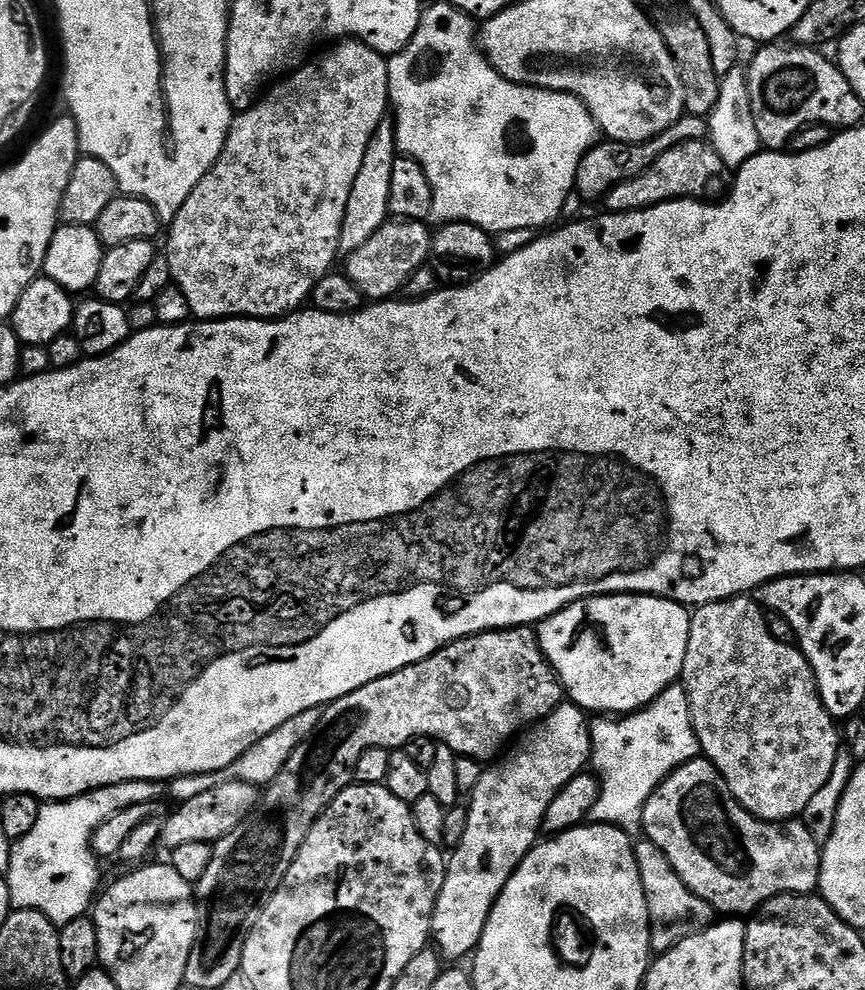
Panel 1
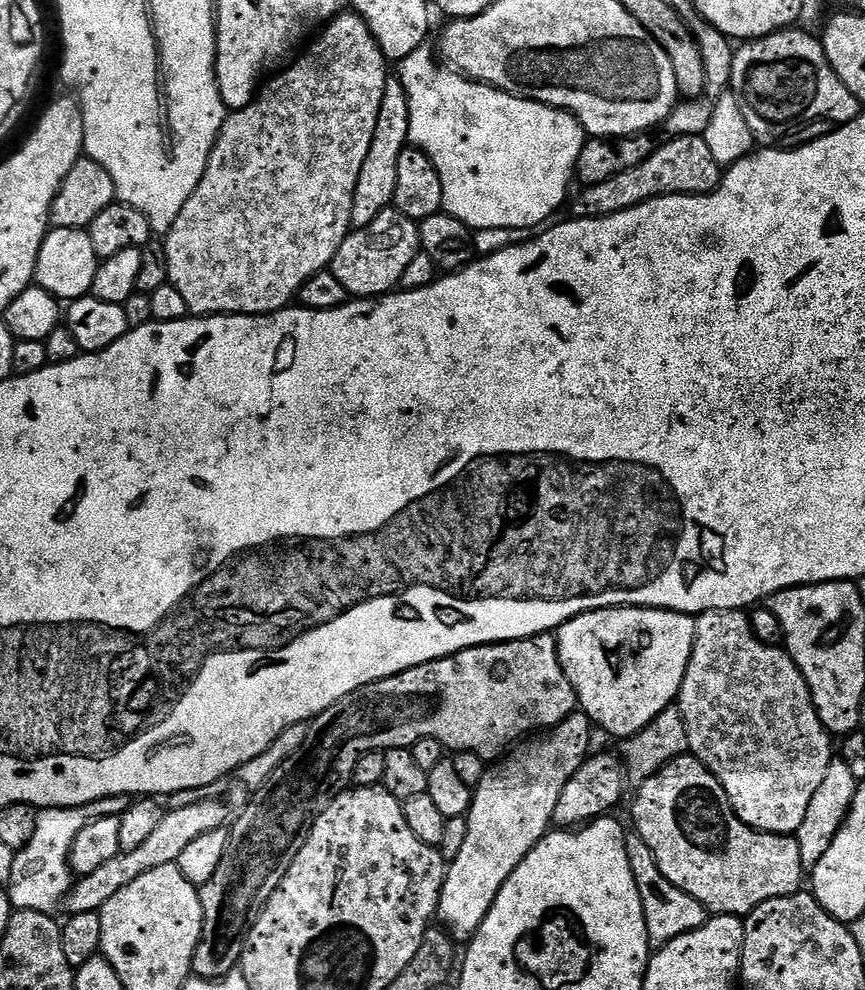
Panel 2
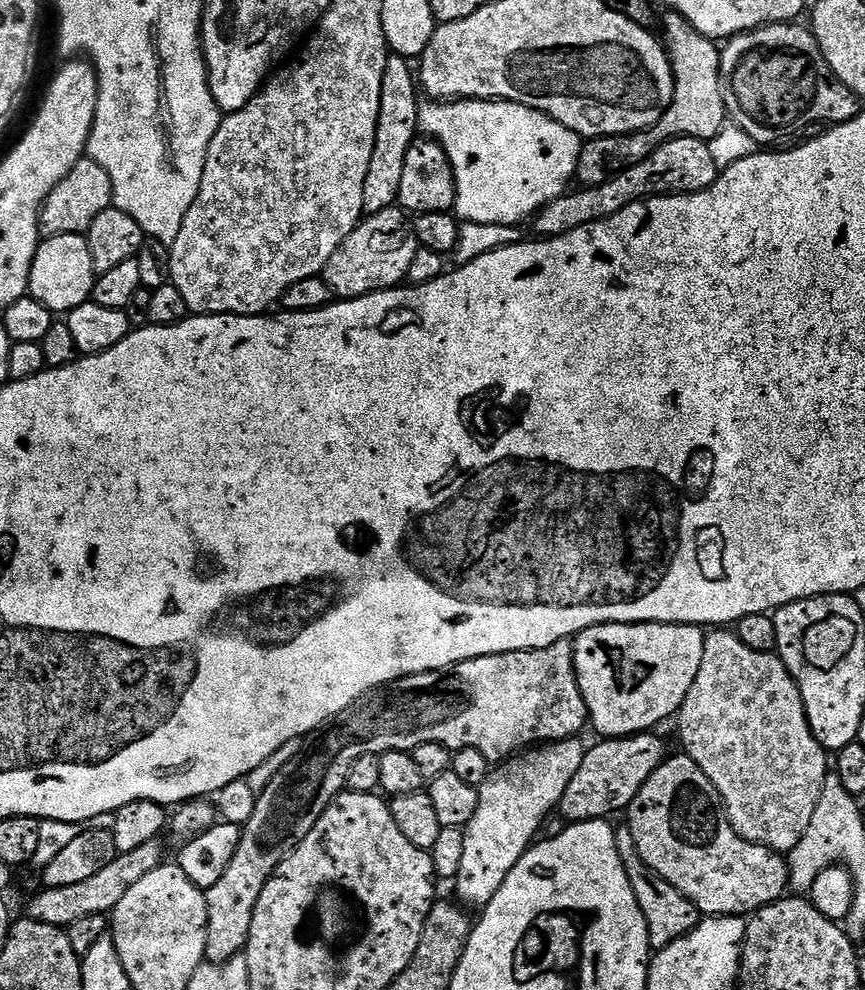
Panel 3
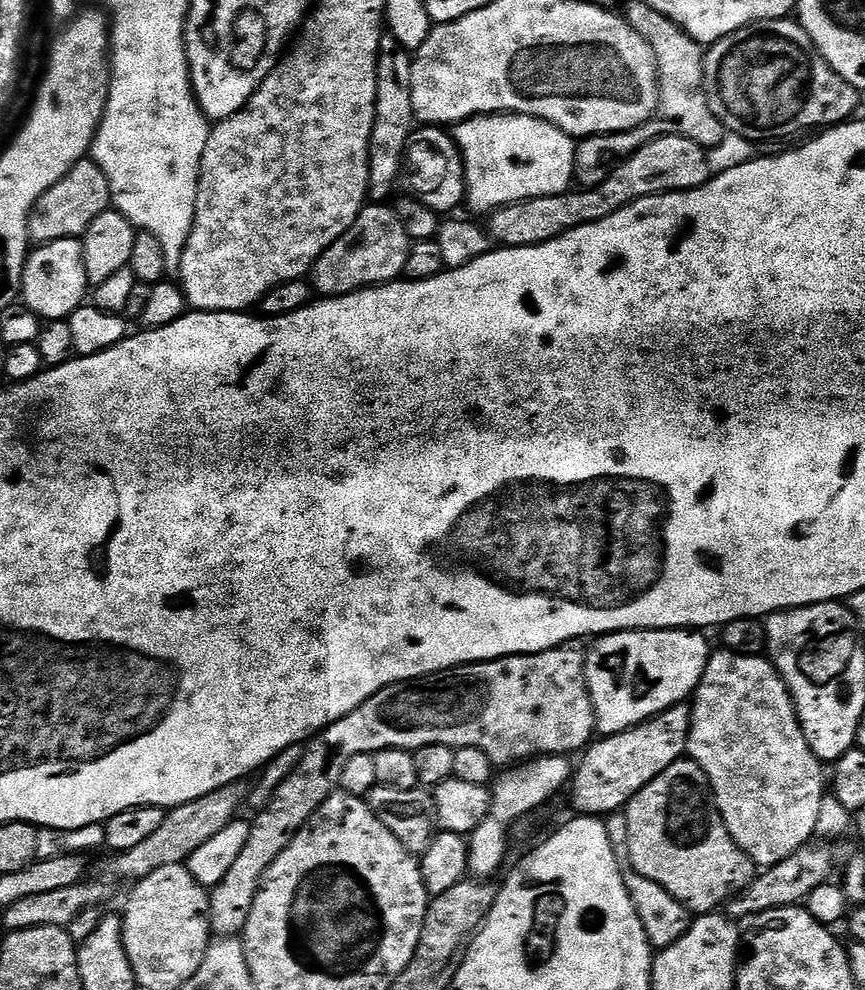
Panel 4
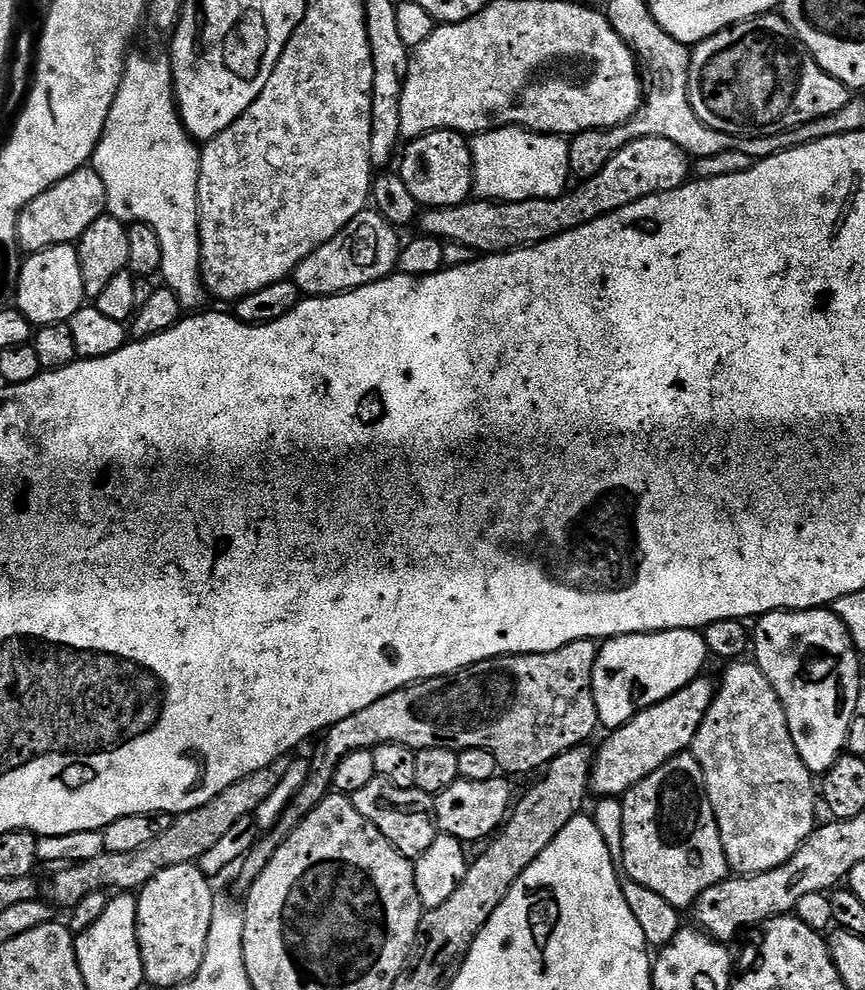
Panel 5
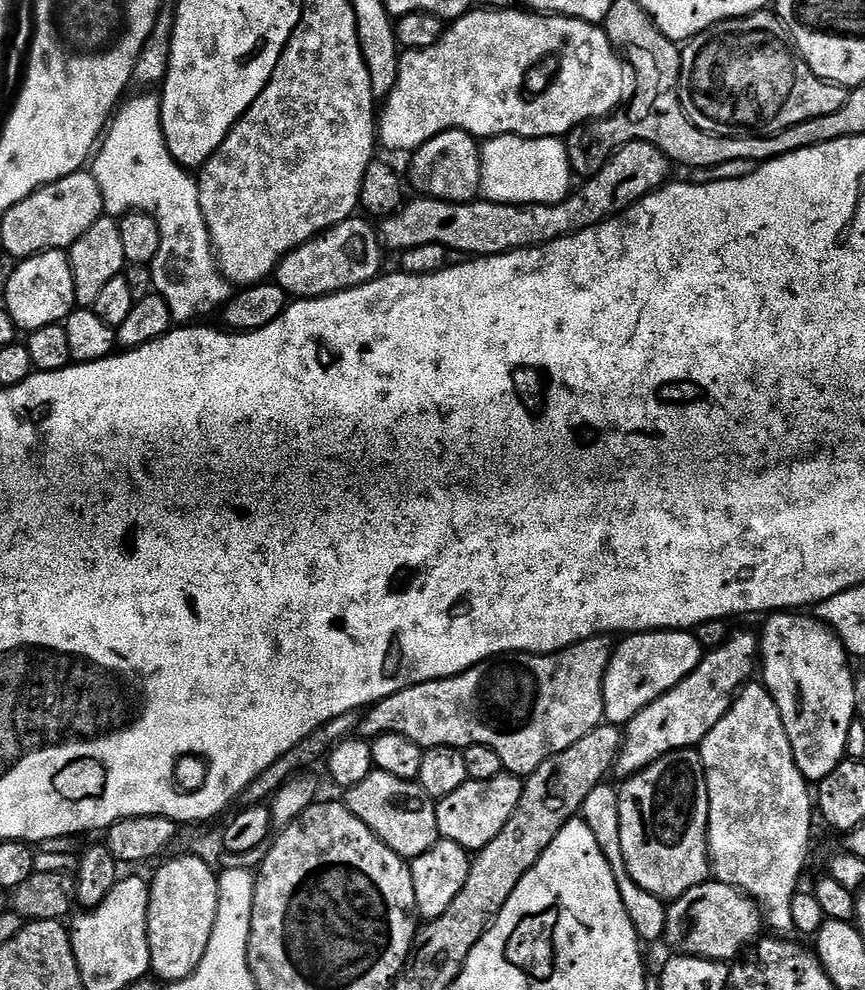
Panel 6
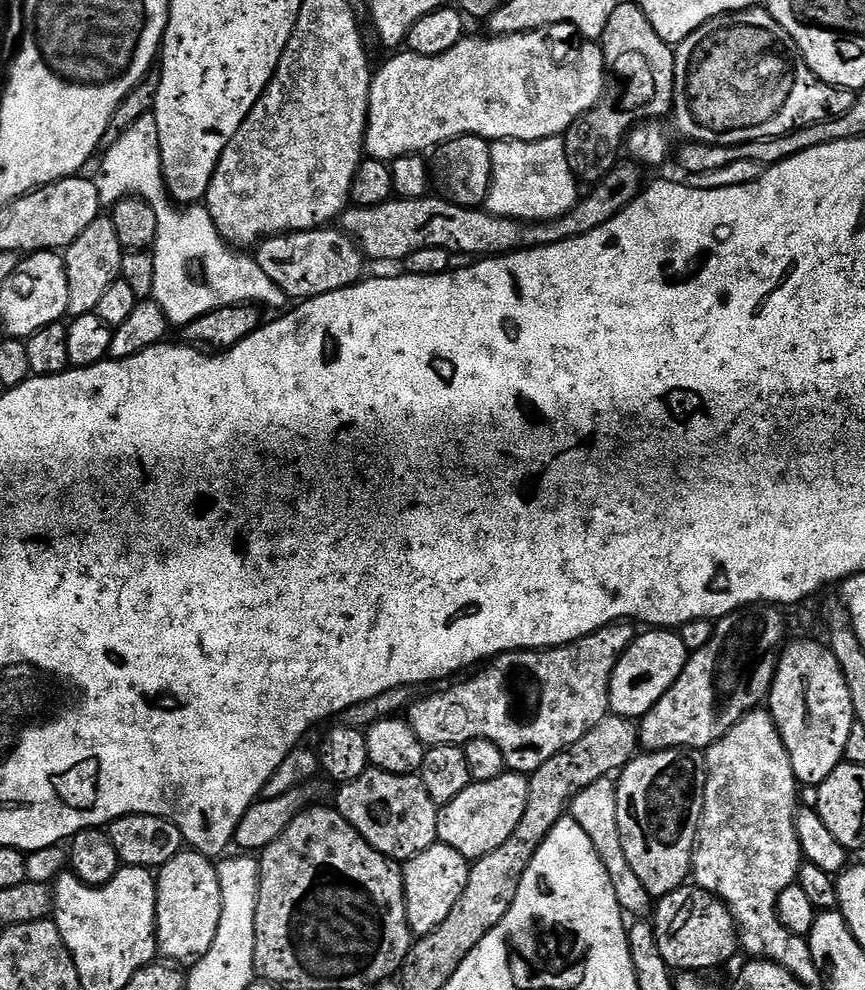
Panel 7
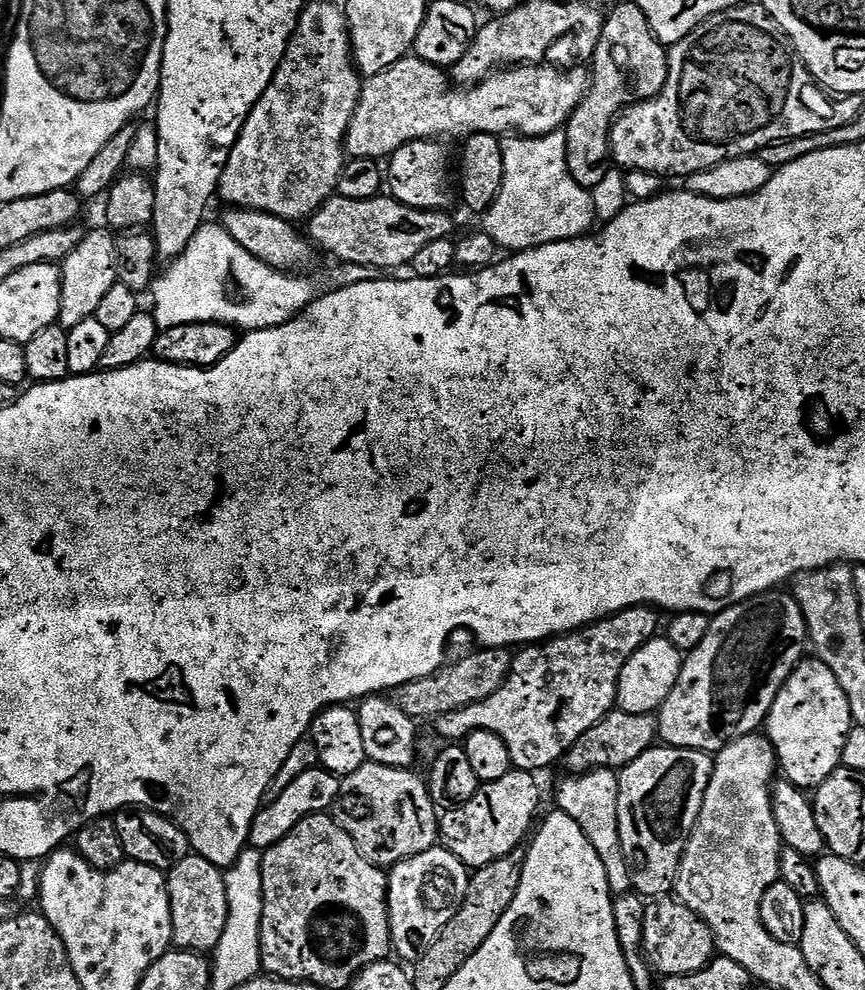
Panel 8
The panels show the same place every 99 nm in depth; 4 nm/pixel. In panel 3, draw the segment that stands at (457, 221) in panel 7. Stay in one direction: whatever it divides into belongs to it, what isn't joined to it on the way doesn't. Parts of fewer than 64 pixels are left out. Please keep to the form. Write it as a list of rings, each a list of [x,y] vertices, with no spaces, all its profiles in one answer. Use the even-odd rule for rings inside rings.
[[[679,136],[676,140],[666,141],[661,148],[656,148],[654,154],[638,162],[638,166],[630,166],[630,170],[622,170],[622,174],[593,188],[581,187],[580,192],[568,190],[564,195],[551,200],[534,217],[535,235],[540,238],[561,236],[595,220],[610,218],[618,214],[618,210],[635,204],[638,200],[647,200],[650,196],[701,192],[712,186],[717,175],[718,169],[714,166],[714,157],[708,149],[708,141]]]

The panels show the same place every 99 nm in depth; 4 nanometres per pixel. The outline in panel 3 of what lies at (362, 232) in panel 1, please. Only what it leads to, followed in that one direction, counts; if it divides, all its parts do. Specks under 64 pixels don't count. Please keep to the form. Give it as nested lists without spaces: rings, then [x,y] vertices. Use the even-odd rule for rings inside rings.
[[[389,55],[386,71],[382,73],[382,106],[378,114],[374,154],[370,154],[370,170],[366,170],[366,190],[362,190],[365,213],[381,212],[393,207],[400,199],[402,169],[406,163],[406,150],[417,139],[420,127],[421,97],[418,95],[418,80],[407,59]]]

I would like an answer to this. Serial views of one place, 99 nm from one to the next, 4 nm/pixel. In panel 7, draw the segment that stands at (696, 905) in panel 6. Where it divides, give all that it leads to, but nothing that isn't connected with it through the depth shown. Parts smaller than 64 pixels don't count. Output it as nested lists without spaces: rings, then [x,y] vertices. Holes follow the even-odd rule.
[[[695,886],[676,888],[670,894],[659,897],[654,904],[652,928],[656,931],[658,950],[662,950],[662,958],[666,958],[669,968],[681,973],[707,973],[707,968],[716,968],[719,964],[726,963],[738,952],[738,929],[731,910],[717,896]]]

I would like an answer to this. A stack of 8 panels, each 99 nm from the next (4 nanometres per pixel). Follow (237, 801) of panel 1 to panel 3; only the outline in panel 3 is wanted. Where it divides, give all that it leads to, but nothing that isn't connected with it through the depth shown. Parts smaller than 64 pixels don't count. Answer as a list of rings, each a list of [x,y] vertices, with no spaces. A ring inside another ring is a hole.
[[[154,839],[138,846],[138,850],[119,853],[114,862],[110,862],[110,866],[98,870],[98,874],[93,874],[82,882],[74,882],[74,886],[41,887],[40,893],[28,904],[27,919],[46,922],[55,928],[66,930],[71,924],[78,922],[78,918],[86,918],[86,914],[111,914],[118,902],[126,898],[126,890],[130,890],[130,886],[135,886],[143,876],[150,874],[150,870],[165,863],[166,856],[160,843],[159,839]]]

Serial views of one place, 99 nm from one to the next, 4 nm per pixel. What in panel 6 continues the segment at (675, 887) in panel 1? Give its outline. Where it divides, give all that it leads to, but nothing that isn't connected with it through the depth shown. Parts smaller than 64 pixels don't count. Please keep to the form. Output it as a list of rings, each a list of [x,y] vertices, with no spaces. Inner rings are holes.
[[[605,782],[590,790],[590,795],[587,796],[582,809],[582,818],[586,826],[590,826],[594,838],[598,838],[598,846],[602,846],[602,854],[606,854],[606,862],[610,862],[610,870],[614,870],[614,878],[622,894],[622,906],[626,906],[626,914],[630,914],[630,922],[634,922],[634,930],[641,941],[658,940],[660,942],[664,940],[668,904],[654,894],[642,890],[642,886],[638,886],[638,882],[630,878],[630,870],[626,870],[626,858],[622,858],[622,822],[618,814],[620,793],[615,787],[612,789],[610,784]]]

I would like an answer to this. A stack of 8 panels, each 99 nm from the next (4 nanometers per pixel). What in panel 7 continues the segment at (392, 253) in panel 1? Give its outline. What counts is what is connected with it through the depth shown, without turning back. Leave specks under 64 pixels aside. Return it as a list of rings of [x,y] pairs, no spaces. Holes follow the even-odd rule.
[[[336,226],[314,228],[311,232],[265,236],[255,245],[254,259],[258,266],[262,266],[266,278],[281,288],[285,297],[292,302],[313,300],[322,294],[348,288],[365,275],[366,265],[366,257],[355,240]]]

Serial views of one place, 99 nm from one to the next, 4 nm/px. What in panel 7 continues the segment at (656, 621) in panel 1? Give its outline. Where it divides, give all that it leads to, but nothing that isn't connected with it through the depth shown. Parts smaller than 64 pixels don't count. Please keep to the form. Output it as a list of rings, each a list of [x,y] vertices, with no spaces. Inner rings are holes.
[[[644,630],[635,642],[624,651],[614,666],[608,691],[608,706],[613,716],[642,718],[678,682],[682,670],[688,665],[690,653],[676,630]]]

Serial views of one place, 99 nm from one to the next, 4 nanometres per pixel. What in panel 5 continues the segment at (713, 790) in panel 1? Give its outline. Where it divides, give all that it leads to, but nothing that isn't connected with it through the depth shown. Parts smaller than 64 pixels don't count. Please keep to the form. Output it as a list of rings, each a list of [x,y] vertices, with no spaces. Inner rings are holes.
[[[691,751],[670,758],[623,797],[622,846],[626,874],[681,910],[691,909],[710,886],[729,879],[718,822],[704,789],[702,766]]]

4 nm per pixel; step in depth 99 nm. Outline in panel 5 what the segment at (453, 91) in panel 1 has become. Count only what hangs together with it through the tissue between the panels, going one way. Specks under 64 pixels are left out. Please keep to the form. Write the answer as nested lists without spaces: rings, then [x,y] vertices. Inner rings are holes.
[[[501,128],[499,131],[481,132],[473,135],[470,140],[472,146],[472,171],[480,174],[484,168],[484,156],[492,169],[488,176],[496,180],[500,172],[496,167],[501,164],[508,168],[511,164],[517,164],[520,168],[528,168],[528,192],[529,200],[542,200],[554,196],[560,196],[570,184],[568,170],[568,140],[556,134],[533,132],[527,128]]]

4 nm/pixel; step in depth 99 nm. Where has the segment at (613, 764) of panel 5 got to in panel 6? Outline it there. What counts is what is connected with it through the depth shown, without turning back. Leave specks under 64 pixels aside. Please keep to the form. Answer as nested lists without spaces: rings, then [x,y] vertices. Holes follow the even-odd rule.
[[[733,631],[731,635],[729,635],[728,641],[722,646],[718,646],[717,648],[705,651],[700,657],[698,666],[690,675],[687,676],[687,678],[685,678],[682,682],[678,682],[678,686],[674,686],[666,694],[662,694],[660,697],[658,697],[658,699],[656,699],[653,704],[642,709],[641,712],[639,712],[633,720],[628,721],[626,727],[623,729],[624,741],[622,742],[622,750],[620,751],[620,753],[618,754],[618,758],[616,759],[616,767],[614,769],[615,775],[620,775],[620,778],[635,776],[637,772],[641,772],[643,768],[645,768],[646,766],[650,766],[655,762],[655,760],[657,760],[658,758],[662,758],[666,754],[676,752],[679,748],[695,749],[697,746],[699,746],[706,738],[706,734],[710,734],[710,730],[714,730],[714,726],[718,726],[718,722],[730,710],[730,706],[736,701],[736,695],[739,694],[741,688],[744,687],[745,683],[753,679],[752,671],[754,671],[755,668],[757,671],[759,656],[760,641],[758,639],[757,633],[754,634],[752,632]]]

